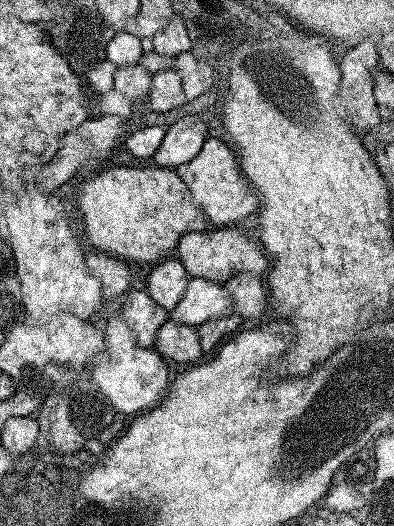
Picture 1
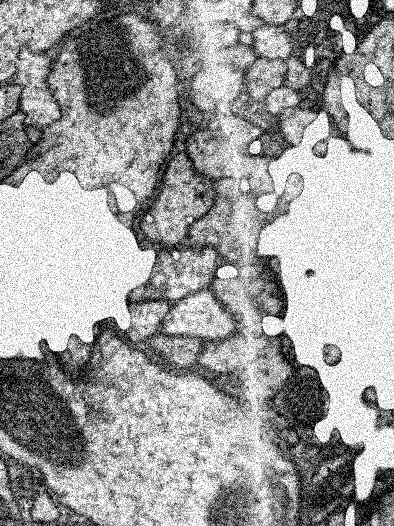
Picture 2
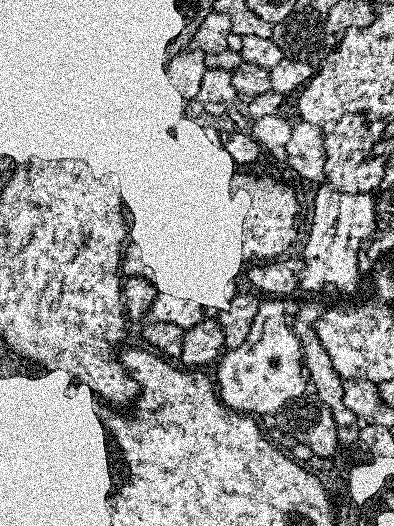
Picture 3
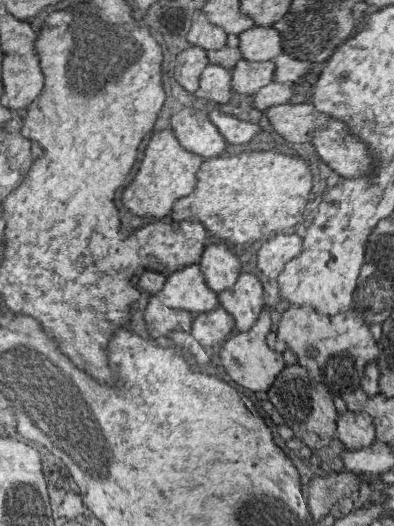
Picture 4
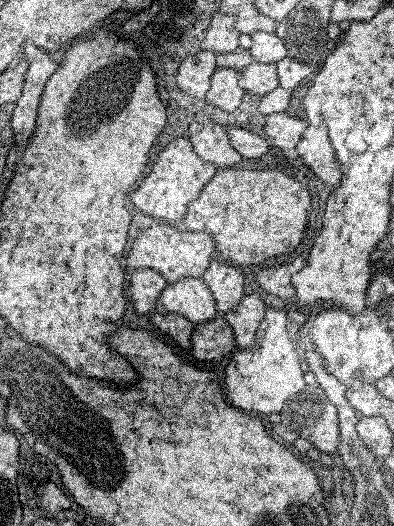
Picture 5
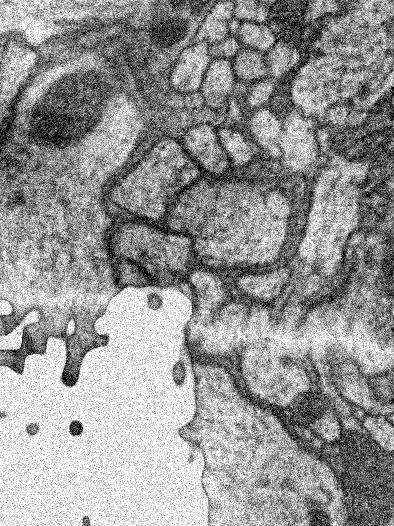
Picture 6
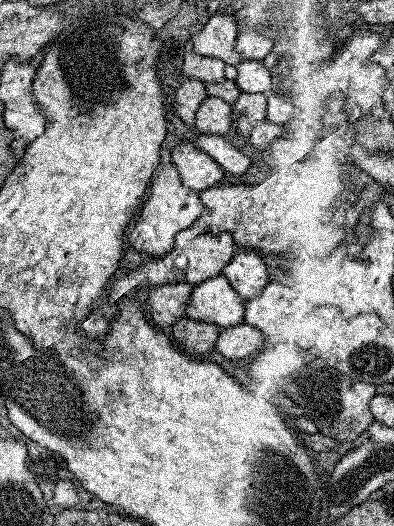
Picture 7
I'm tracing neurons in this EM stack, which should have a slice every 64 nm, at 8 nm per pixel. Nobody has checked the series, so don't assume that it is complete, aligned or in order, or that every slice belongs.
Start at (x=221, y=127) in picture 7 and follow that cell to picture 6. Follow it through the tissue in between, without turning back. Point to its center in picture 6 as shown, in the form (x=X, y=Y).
(x=218, y=81)

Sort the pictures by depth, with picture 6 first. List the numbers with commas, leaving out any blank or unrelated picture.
6, 3, 5, 1, 4, 2, 7

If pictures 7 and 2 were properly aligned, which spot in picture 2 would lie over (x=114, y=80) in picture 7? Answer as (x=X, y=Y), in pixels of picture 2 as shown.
(x=130, y=70)

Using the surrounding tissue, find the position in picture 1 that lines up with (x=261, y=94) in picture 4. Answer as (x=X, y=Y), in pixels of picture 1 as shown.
(x=122, y=104)

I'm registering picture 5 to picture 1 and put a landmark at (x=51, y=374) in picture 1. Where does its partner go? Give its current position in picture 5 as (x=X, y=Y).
(x=342, y=374)

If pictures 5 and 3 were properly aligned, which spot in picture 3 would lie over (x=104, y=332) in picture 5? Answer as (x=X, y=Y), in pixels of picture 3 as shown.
(x=98, y=343)

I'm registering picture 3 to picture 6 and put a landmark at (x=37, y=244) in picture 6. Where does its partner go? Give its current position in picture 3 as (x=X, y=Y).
(x=48, y=254)

